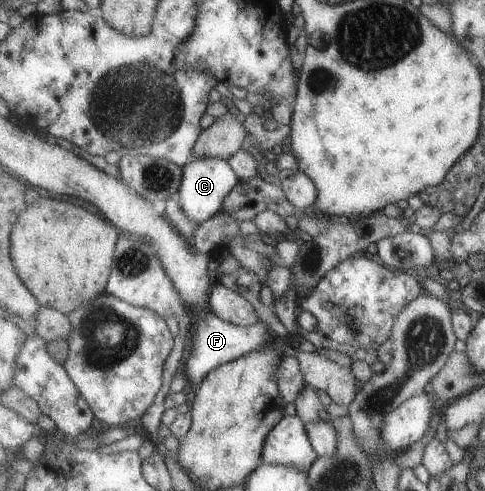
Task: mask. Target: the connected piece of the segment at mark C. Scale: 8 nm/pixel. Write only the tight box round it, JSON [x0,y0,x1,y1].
[178,158,241,224]

